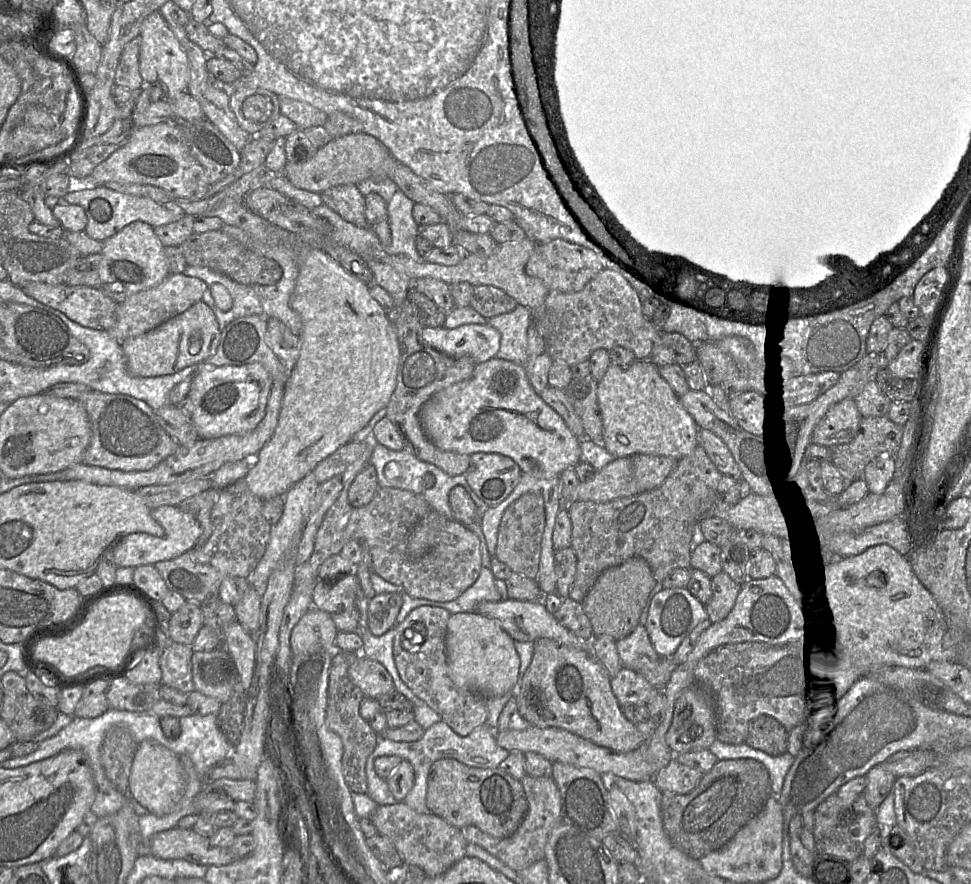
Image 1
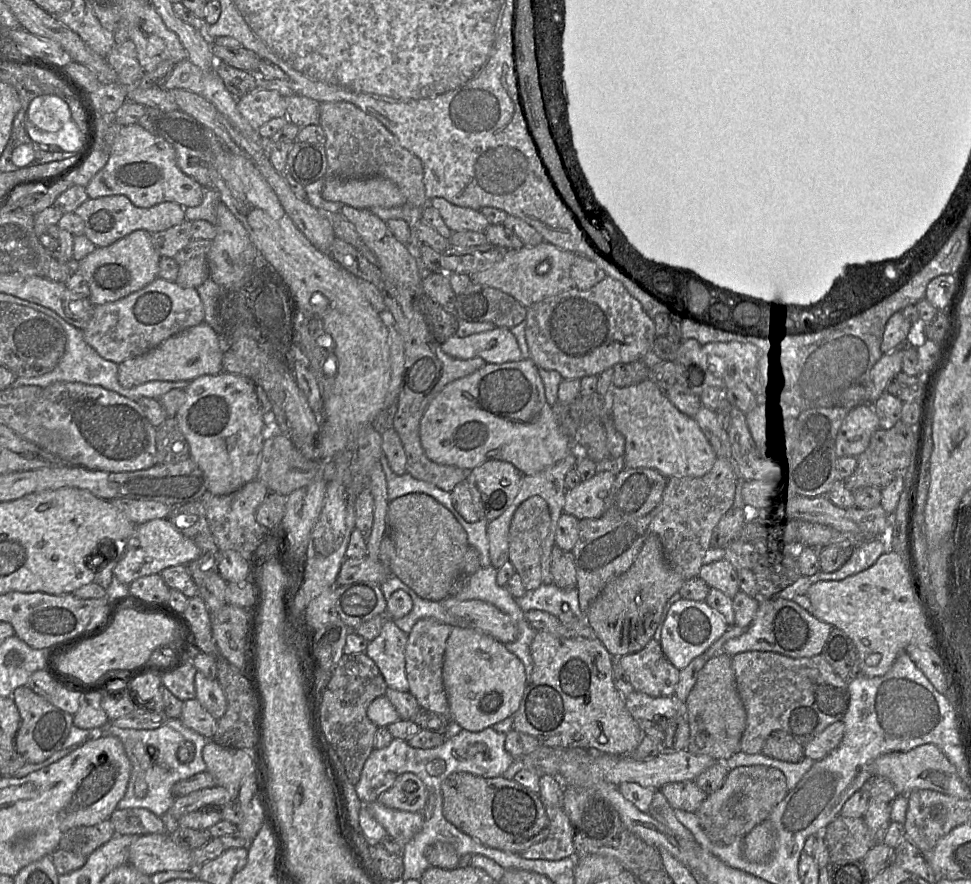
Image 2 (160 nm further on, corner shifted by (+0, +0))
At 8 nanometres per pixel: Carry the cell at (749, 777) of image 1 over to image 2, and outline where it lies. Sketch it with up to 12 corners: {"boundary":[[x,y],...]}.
{"boundary":[[728,771],[695,814],[711,842],[743,840],[786,797],[781,771]]}

